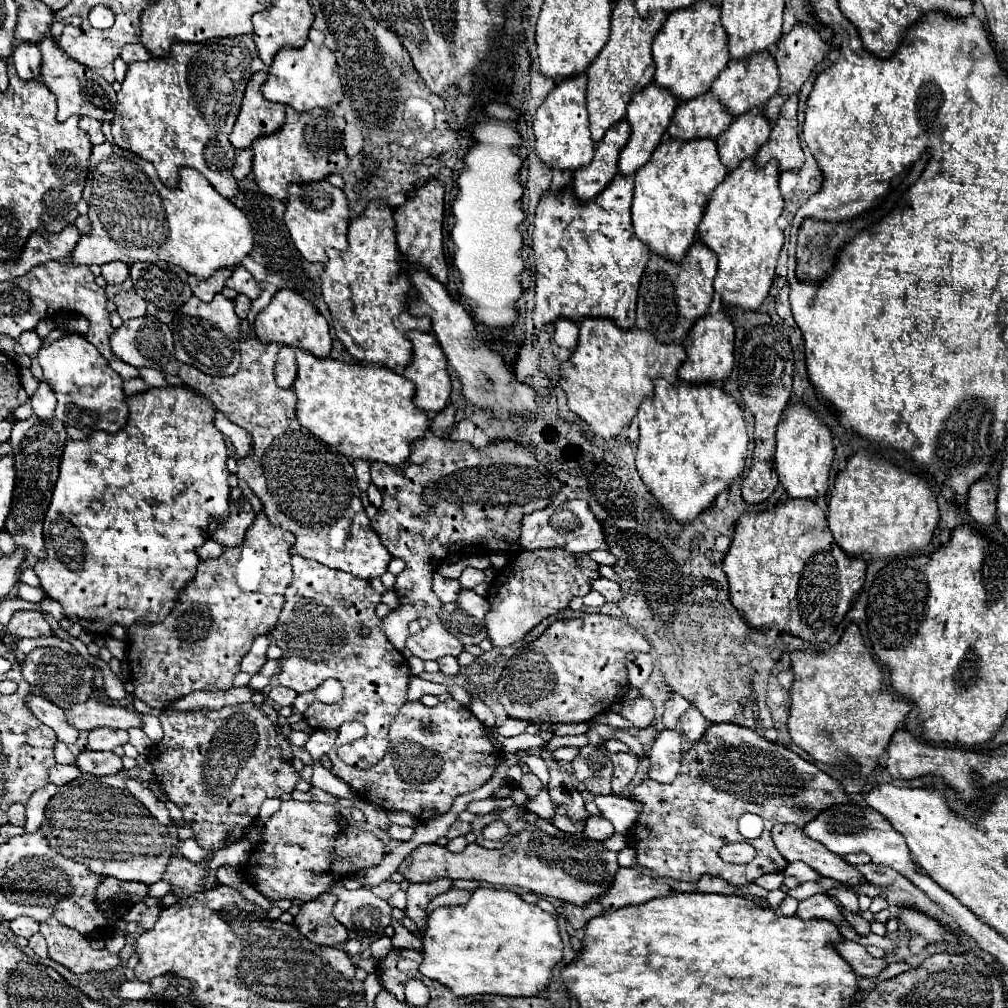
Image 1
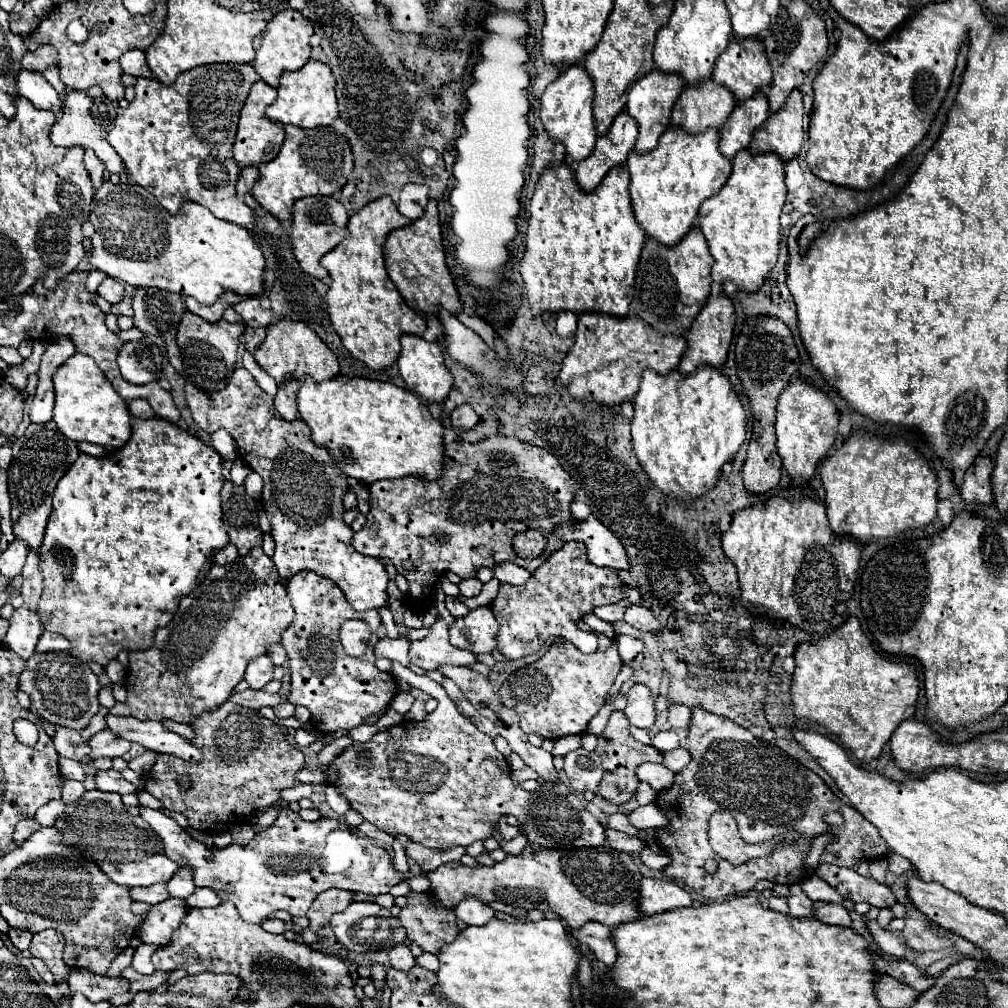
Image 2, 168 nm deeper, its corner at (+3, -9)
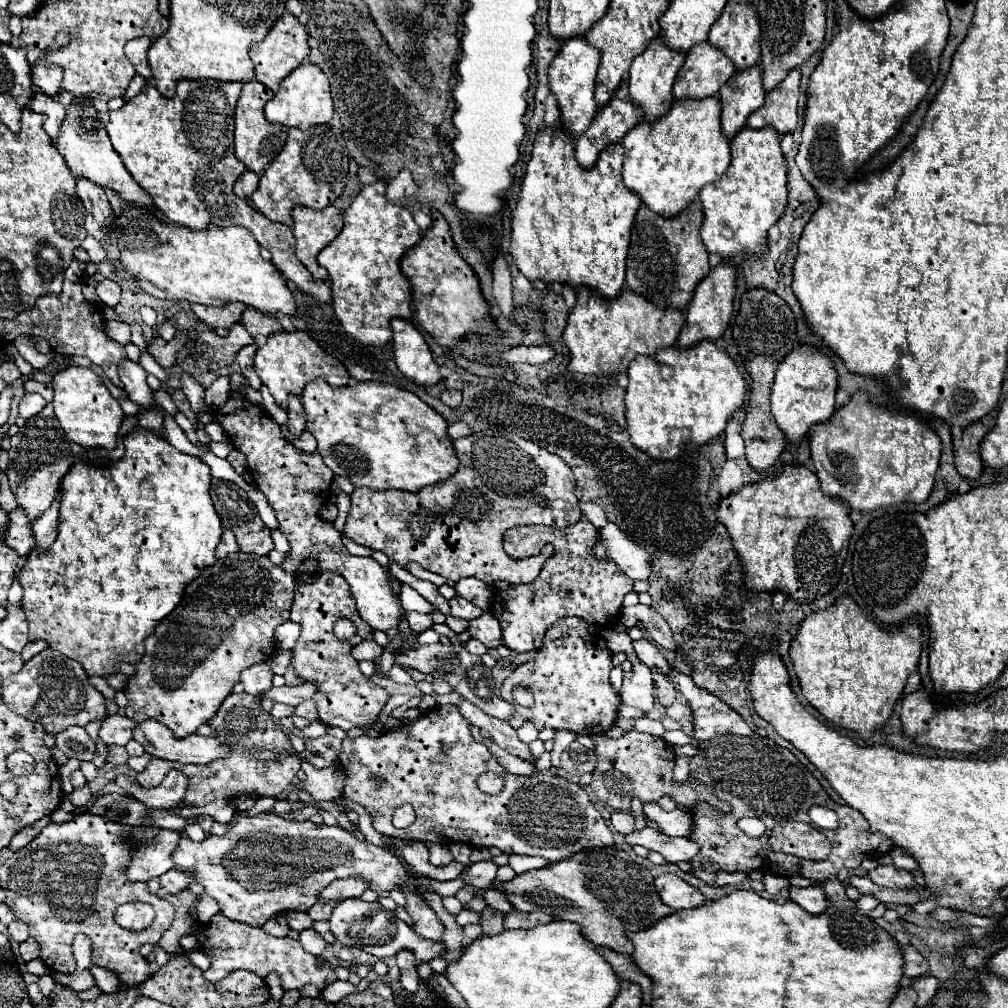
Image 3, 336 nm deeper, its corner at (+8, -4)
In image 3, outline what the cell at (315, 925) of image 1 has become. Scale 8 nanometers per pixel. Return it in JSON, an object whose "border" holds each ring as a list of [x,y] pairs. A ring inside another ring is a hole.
{"border":[[[347,878],[347,880],[337,880],[325,886],[325,890],[319,894],[321,902],[341,902],[343,898],[353,898],[361,896],[367,890],[367,884],[363,880]]]}

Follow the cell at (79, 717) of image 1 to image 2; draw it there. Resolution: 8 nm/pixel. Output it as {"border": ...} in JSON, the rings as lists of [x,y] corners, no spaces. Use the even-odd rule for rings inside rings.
{"border":[[[106,715],[108,729],[112,729],[116,735],[122,739],[140,743],[144,749],[156,751],[156,753],[166,753],[180,757],[184,761],[202,761],[202,751],[192,745],[188,739],[168,731],[160,721],[140,721],[134,717],[114,717]]]}

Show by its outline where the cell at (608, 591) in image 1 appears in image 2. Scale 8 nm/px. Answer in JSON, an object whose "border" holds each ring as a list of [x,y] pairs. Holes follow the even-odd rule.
{"border":[[[632,605],[626,609],[624,613],[624,621],[630,623],[632,627],[644,631],[644,633],[660,633],[662,627],[658,623],[658,619],[654,617],[654,613],[648,607],[642,605]]]}

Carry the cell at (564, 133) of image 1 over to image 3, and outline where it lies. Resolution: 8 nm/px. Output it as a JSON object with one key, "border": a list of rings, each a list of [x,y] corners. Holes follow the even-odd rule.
{"border":[[[571,38],[563,44],[549,66],[549,90],[557,98],[557,106],[563,120],[563,130],[569,132],[573,138],[579,138],[593,122],[597,114],[597,104],[593,98],[595,90],[595,76],[599,66],[599,50],[587,44],[585,38]]]}

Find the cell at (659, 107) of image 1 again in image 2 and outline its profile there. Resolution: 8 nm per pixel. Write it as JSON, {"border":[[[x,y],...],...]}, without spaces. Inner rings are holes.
{"border":[[[654,69],[650,73],[646,73],[642,79],[638,79],[630,93],[628,93],[628,103],[626,103],[626,111],[638,121],[640,125],[640,133],[638,133],[638,141],[634,151],[636,153],[648,153],[660,139],[660,135],[668,129],[670,125],[670,113],[672,107],[680,95],[684,87],[684,79],[680,75],[664,75],[662,71]]]}

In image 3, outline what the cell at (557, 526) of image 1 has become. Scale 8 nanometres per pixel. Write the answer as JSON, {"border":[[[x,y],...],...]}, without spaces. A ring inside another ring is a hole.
{"border":[[[607,522],[607,526],[599,528],[597,544],[593,546],[593,554],[597,558],[615,562],[621,572],[625,572],[633,580],[647,580],[649,578],[649,552],[635,544],[627,534],[619,530],[617,524]]]}

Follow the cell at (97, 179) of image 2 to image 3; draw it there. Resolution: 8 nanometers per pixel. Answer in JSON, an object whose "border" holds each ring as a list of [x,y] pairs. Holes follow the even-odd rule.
{"border":[[[79,178],[77,180],[77,194],[83,200],[85,210],[87,210],[87,218],[85,218],[87,232],[95,240],[101,242],[101,246],[107,250],[107,258],[109,260],[115,260],[117,254],[119,254],[119,250],[107,242],[105,232],[103,232],[103,226],[109,224],[111,222],[111,216],[113,216],[105,192],[99,186],[93,186],[93,182]]]}

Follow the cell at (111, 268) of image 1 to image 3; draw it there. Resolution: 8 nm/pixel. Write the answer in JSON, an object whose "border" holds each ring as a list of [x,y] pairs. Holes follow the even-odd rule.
{"border":[[[105,278],[103,282],[97,284],[97,294],[99,294],[99,298],[101,298],[101,302],[105,306],[113,308],[119,302],[119,298],[121,298],[121,286],[117,282]]]}

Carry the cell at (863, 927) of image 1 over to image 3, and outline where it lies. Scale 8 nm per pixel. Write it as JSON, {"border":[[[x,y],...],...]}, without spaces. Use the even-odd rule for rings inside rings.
{"border":[[[791,886],[789,892],[791,892],[791,900],[813,916],[821,916],[829,908],[827,894],[821,890],[821,886],[811,886],[811,888]]]}

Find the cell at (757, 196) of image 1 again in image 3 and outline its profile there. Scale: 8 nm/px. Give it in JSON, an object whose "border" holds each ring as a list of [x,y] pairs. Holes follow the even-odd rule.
{"border":[[[743,128],[731,140],[731,164],[727,172],[699,192],[703,208],[701,238],[709,254],[719,254],[721,260],[731,260],[739,254],[761,260],[767,250],[767,232],[783,216],[787,206],[787,168],[779,148],[779,134],[773,128],[751,130]],[[723,230],[731,234],[725,236]]]}

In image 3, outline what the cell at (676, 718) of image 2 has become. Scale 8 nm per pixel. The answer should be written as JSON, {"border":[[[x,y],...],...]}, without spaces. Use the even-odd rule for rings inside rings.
{"border":[[[653,670],[653,680],[657,684],[657,698],[659,698],[659,702],[663,706],[673,704],[673,700],[675,700],[675,688],[673,688],[673,684],[669,684],[665,680],[665,676],[661,672],[657,672],[657,670]]]}

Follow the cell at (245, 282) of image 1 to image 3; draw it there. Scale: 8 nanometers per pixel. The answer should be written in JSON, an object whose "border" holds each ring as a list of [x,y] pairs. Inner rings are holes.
{"border":[[[245,308],[245,312],[241,314],[241,324],[247,328],[247,332],[253,338],[267,338],[269,334],[275,334],[281,330],[281,324],[277,322],[275,316],[261,314],[259,310],[253,310],[253,308]]]}

